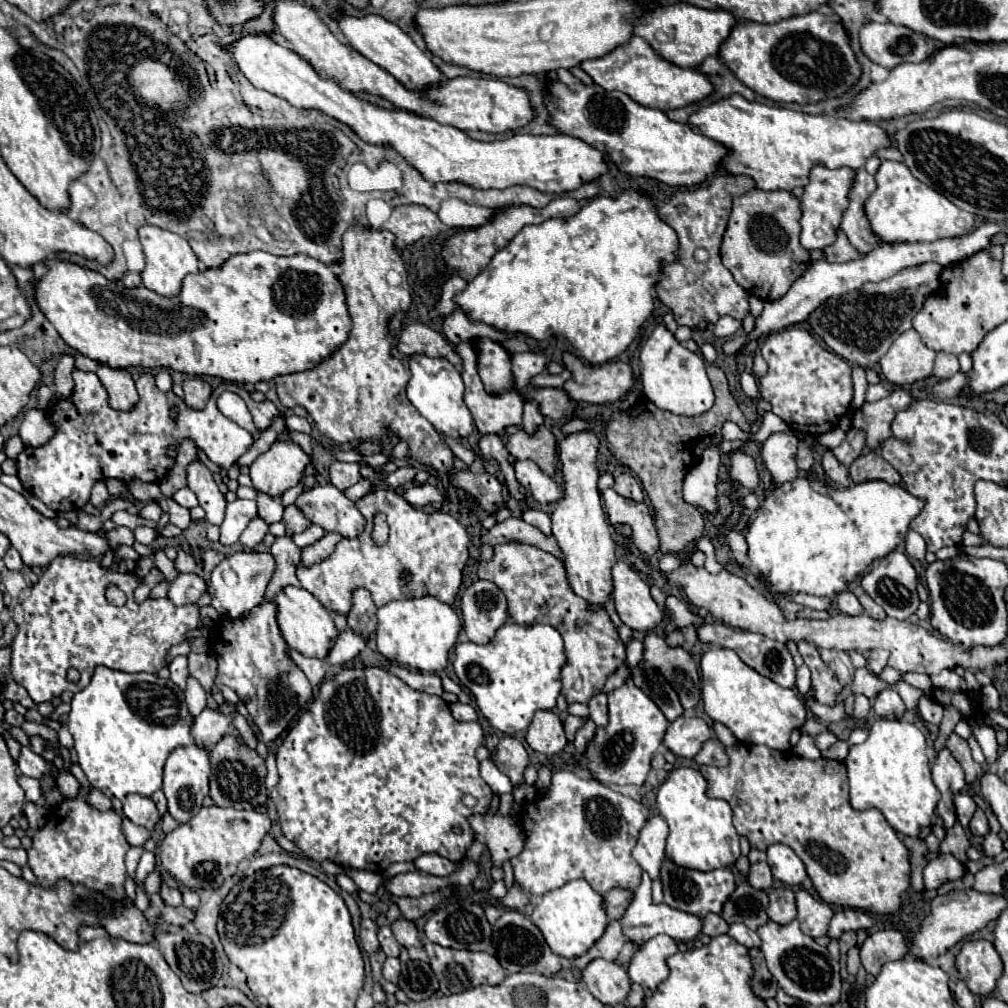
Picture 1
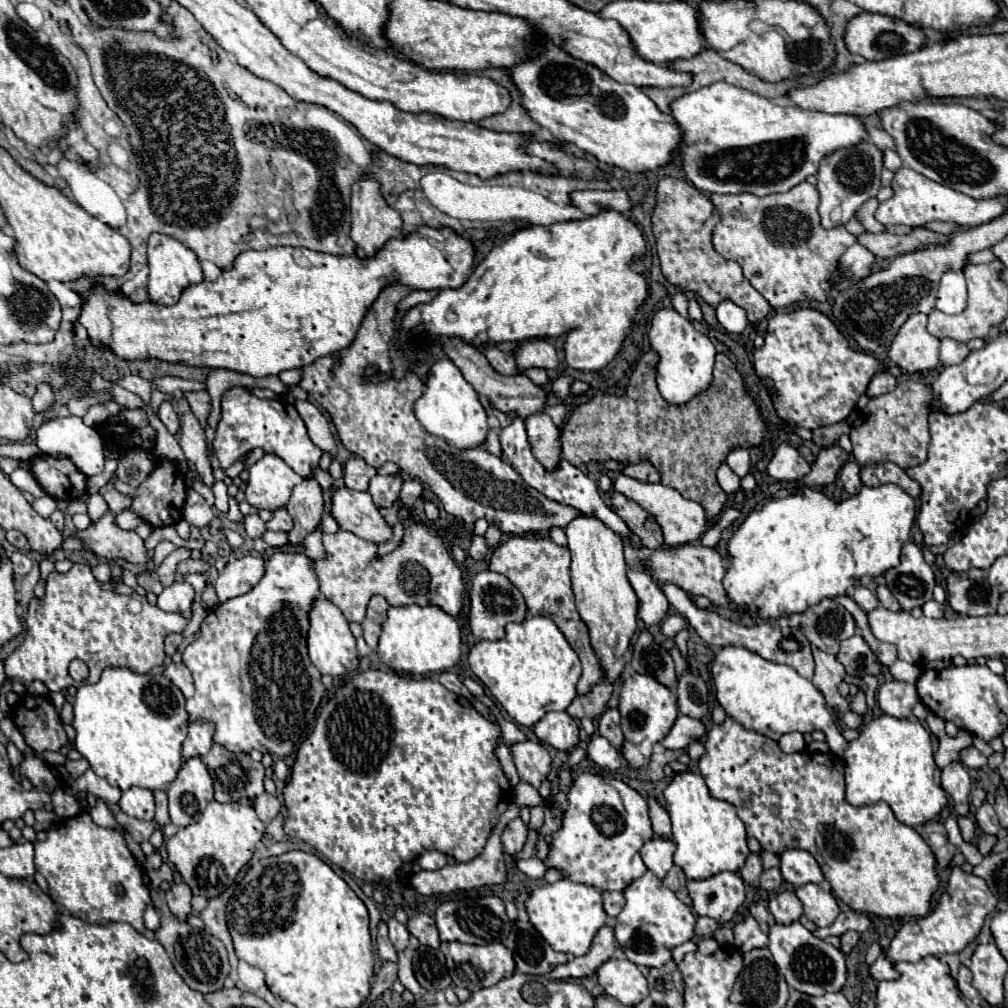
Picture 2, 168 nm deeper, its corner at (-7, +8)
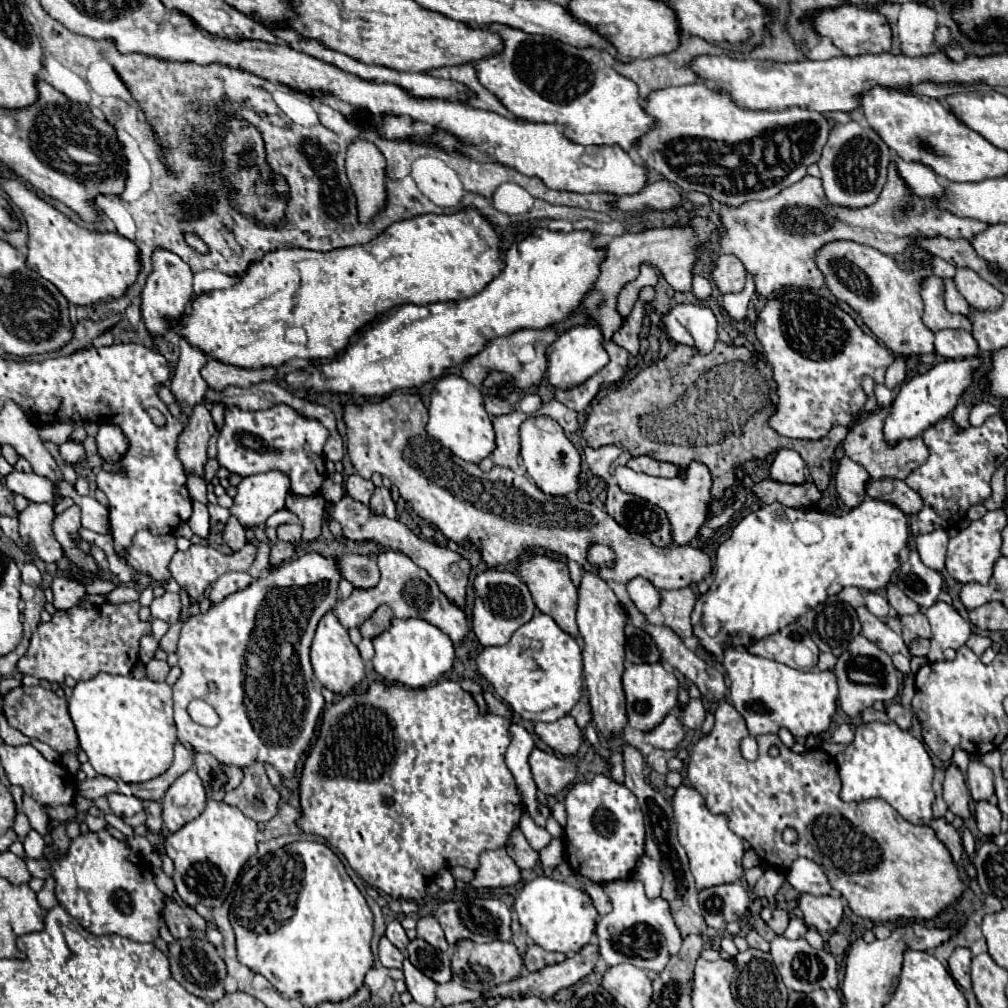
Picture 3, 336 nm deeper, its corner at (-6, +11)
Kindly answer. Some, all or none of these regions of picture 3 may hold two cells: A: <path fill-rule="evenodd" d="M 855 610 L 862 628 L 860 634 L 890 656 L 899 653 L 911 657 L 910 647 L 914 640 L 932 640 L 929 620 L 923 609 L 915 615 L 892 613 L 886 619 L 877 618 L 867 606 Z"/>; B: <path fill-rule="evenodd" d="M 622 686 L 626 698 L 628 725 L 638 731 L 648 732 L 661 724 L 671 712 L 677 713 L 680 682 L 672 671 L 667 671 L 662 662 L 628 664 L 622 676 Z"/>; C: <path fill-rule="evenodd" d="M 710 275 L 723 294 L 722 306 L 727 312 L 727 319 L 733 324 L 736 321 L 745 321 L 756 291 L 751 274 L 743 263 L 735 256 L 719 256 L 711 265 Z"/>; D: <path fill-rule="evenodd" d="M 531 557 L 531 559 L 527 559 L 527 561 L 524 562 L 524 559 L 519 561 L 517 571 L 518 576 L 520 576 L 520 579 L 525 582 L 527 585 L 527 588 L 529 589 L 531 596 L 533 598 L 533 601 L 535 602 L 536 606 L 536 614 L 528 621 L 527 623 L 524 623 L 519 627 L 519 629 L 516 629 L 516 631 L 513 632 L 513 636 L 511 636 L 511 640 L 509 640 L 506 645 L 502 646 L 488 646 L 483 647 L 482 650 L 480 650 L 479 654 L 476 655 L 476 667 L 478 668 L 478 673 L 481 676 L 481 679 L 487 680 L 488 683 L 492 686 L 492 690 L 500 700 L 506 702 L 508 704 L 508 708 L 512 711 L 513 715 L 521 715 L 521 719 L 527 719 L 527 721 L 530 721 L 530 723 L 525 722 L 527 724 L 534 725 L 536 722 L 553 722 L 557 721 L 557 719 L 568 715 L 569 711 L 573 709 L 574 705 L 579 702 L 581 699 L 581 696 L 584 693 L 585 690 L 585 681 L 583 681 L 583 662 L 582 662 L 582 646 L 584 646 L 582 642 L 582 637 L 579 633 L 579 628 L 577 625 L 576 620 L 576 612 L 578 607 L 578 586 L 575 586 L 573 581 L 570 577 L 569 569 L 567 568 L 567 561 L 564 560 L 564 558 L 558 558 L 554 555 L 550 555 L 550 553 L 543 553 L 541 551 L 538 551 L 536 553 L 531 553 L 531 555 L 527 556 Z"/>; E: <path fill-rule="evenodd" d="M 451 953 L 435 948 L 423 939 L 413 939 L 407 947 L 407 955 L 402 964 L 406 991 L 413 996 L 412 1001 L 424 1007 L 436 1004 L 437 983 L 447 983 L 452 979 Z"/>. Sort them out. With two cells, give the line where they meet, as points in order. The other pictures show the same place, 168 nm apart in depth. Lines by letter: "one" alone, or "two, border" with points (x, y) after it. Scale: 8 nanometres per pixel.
A: two, border (885, 619), (885, 623), (909, 648)
B: one
C: two, border (748, 274), (742, 289), (738, 292), (726, 292), (723, 294)
D: two, border (537, 611), (548, 614), (576, 640), (580, 647)
E: two, border (406, 956), (414, 966), (436, 983)

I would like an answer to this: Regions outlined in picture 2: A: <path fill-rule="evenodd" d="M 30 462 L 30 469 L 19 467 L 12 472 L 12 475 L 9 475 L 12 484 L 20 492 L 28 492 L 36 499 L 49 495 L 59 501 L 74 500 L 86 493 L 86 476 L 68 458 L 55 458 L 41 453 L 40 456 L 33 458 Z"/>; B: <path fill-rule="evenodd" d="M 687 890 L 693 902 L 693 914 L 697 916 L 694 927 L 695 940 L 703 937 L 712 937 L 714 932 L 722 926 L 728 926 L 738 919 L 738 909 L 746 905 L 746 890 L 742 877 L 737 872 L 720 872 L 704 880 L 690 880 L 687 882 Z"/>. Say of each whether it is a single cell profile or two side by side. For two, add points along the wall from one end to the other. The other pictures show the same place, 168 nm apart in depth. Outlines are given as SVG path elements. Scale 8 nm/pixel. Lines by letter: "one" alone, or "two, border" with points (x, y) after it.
A: two, border (30, 468), (34, 477), (47, 494)
B: two, border (697, 916), (712, 917), (722, 925)

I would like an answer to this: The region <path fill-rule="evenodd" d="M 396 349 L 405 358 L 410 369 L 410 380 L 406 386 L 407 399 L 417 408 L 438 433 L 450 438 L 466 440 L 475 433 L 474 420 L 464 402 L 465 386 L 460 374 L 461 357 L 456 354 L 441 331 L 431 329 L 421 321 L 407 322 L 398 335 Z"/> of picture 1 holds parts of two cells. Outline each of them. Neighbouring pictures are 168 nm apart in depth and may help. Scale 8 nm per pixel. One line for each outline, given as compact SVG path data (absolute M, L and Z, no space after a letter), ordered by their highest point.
M421 321L407 322L398 335L396 349L401 355L411 357L412 354L423 354L430 357L444 357L460 367L461 357L456 354L454 345L450 344L441 331L431 329L430 325Z
M412 354L406 361L410 369L410 380L406 386L407 399L417 408L438 433L450 438L466 440L475 433L474 420L464 402L465 386L460 369L444 357Z

